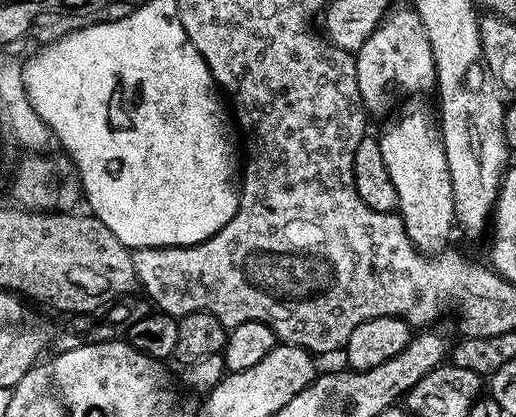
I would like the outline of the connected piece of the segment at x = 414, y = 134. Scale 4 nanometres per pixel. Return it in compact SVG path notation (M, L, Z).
M422 99L407 101L410 102L403 107L398 122L380 133L380 155L384 155L384 167L392 175L392 187L396 187L398 196L397 212L408 231L408 239L412 239L418 252L433 255L447 248L450 229L455 228L452 179L435 110L430 110Z

